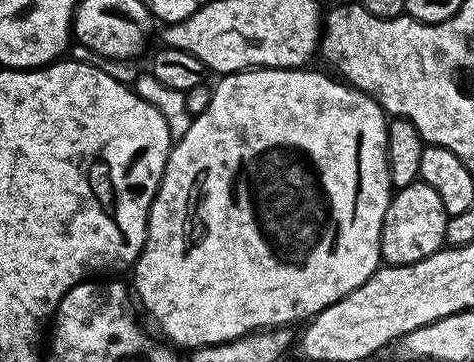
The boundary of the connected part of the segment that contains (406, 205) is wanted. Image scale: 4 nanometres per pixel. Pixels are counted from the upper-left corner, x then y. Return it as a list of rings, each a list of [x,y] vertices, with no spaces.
[[[420,181],[400,188],[390,198],[381,230],[381,258],[388,266],[411,265],[446,246],[443,201],[431,185]]]

